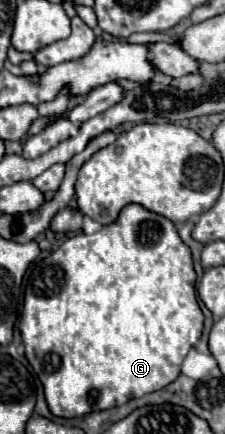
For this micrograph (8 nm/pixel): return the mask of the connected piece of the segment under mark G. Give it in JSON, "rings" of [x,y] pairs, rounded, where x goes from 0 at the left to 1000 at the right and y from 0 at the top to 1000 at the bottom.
{"rings":[[[569,470],[533,488],[533,498],[507,516],[453,525],[458,521],[378,498],[364,530],[373,539],[302,548],[258,576],[240,576],[213,594],[169,604],[124,636],[124,654],[116,654],[116,673],[107,673],[107,714],[98,714],[80,756],[89,756],[107,802],[116,802],[116,829],[133,834],[133,843],[151,848],[160,866],[178,871],[178,880],[196,889],[196,912],[204,912],[222,949],[267,963],[338,963],[338,959],[373,959],[400,949],[480,945],[507,935],[542,935],[587,917],[622,917],[622,912],[676,908],[693,899],[720,899],[729,889],[764,885],[800,866],[800,843],[809,843],[818,820],[898,774],[907,724],[871,696],[871,668],[862,668],[871,627],[853,613],[853,590],[844,590],[844,571],[800,553],[773,516],[747,502],[684,493],[613,470]]]}

